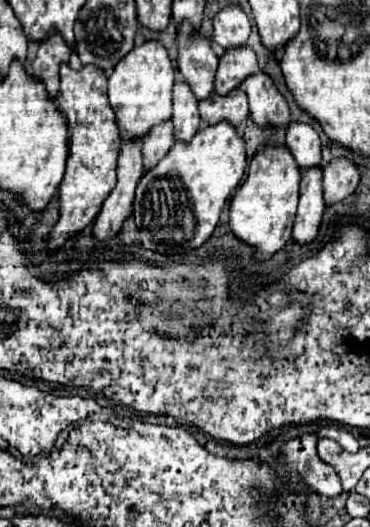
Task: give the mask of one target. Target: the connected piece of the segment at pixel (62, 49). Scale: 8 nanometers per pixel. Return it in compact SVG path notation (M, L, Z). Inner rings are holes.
M50 35L46 41L40 43L38 57L30 63L32 77L44 83L50 99L56 99L56 93L60 87L58 67L60 63L68 63L68 61L70 61L70 47L66 47L60 35Z

